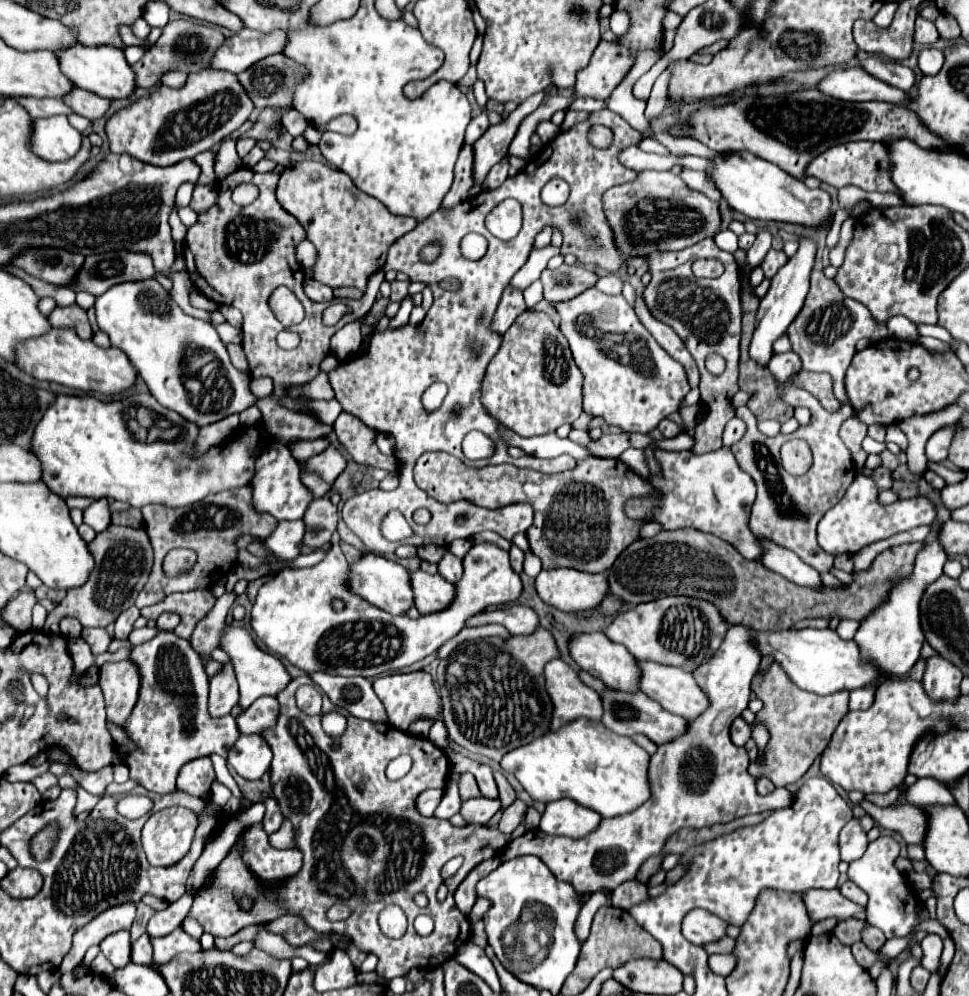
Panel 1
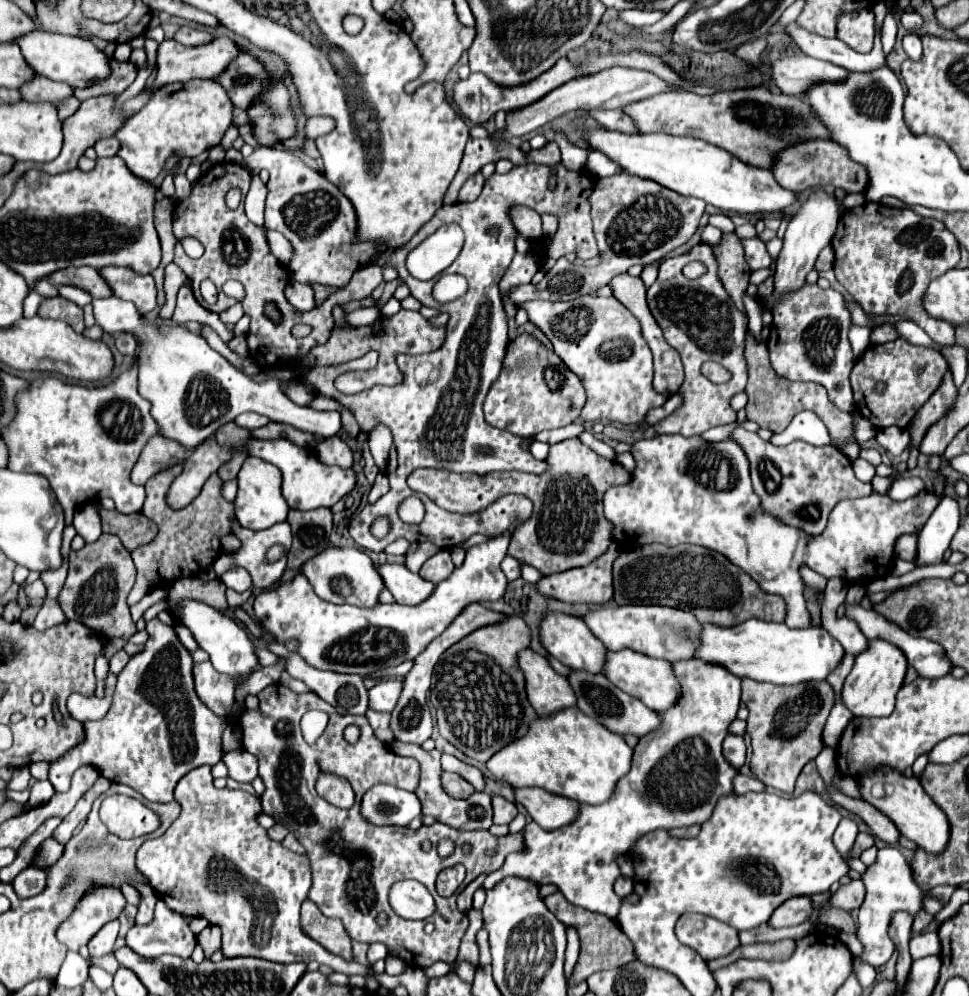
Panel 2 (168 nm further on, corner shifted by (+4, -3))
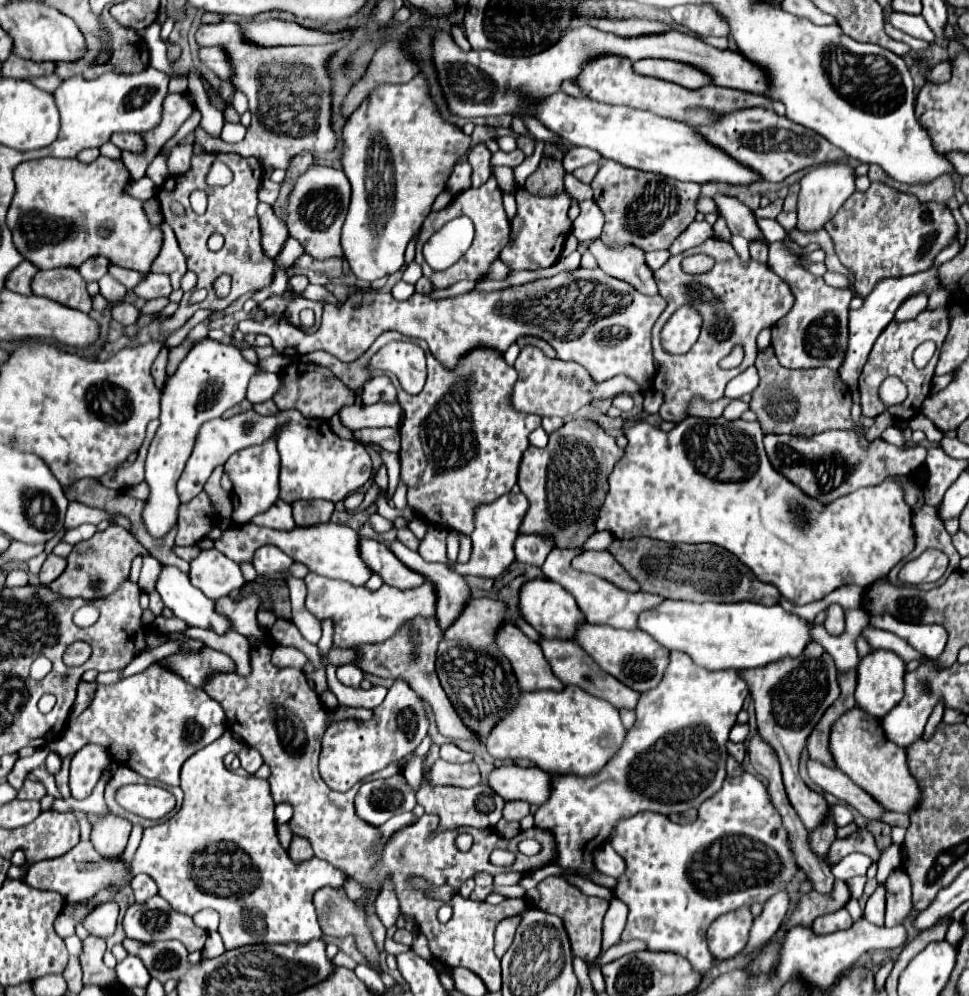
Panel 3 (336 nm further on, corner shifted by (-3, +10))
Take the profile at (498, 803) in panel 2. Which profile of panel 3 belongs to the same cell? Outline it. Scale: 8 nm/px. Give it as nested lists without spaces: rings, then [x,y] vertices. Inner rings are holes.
[[[509,802],[503,808],[503,818],[507,822],[519,822],[529,814],[529,804],[527,802]]]

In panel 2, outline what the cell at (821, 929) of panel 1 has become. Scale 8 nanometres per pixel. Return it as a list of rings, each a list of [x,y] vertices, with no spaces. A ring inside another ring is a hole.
[[[852,879],[846,885],[840,885],[834,893],[832,893],[832,907],[836,909],[844,909],[844,911],[852,911],[858,909],[864,901],[864,885],[860,879]]]

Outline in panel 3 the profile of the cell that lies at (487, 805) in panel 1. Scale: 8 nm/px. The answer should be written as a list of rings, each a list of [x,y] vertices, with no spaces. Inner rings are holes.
[[[423,784],[421,790],[417,792],[417,802],[425,808],[425,814],[439,816],[441,830],[455,830],[459,826],[493,828],[501,820],[501,810],[505,806],[503,798],[499,798],[487,784],[477,784],[473,788],[449,788],[449,786],[431,788]]]

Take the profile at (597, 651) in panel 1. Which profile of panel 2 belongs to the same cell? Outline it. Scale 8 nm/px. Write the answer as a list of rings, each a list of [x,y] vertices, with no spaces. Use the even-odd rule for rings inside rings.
[[[548,615],[548,619],[544,619],[542,623],[542,645],[546,647],[546,651],[556,657],[560,663],[564,663],[566,667],[572,667],[576,671],[586,671],[592,675],[600,675],[604,673],[604,663],[606,663],[606,653],[608,649],[604,647],[604,643],[600,643],[600,639],[596,639],[592,635],[592,631],[588,629],[588,625],[572,615]]]

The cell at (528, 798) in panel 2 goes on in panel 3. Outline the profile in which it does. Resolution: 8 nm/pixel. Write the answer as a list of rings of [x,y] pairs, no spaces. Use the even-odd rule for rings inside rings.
[[[515,764],[499,766],[489,772],[487,784],[505,802],[525,800],[541,806],[549,798],[549,774],[541,768],[521,768]]]

